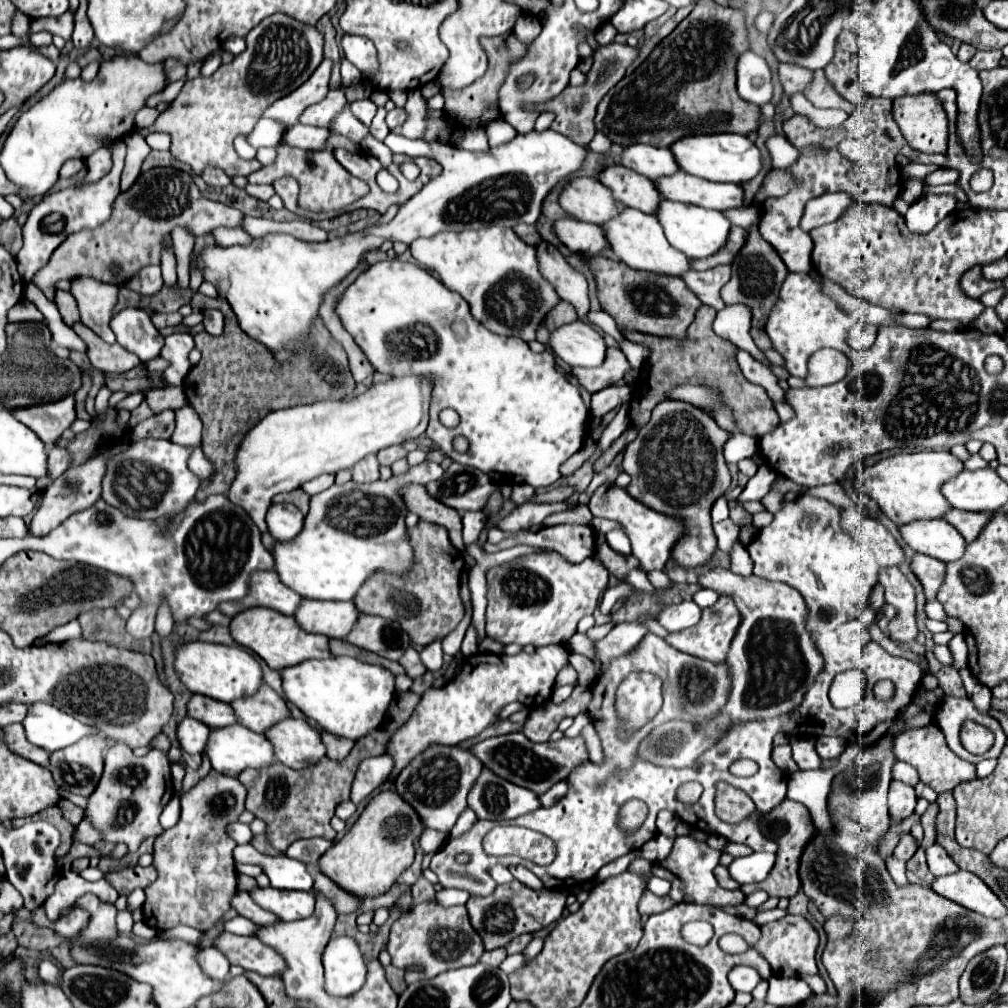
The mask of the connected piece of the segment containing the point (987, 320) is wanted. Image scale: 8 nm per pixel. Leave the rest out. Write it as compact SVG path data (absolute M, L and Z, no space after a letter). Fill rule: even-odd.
M986 308L982 318L976 318L976 322L970 324L976 330L982 330L984 334L1004 334L1004 326L1000 324L1000 318L994 314L994 308Z

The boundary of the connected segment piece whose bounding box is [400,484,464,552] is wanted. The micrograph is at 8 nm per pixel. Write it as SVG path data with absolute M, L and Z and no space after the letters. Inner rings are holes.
M408 484L400 490L404 504L410 512L414 512L418 518L426 522L440 524L448 530L452 544L462 552L464 542L462 542L462 516L456 510L450 510L448 506L442 506L442 502L436 502L426 494L426 488L420 484Z

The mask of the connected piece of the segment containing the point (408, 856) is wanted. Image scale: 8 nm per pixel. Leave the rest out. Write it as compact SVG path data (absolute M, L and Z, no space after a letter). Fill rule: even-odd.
M380 792L368 802L344 838L326 850L326 854L318 860L318 868L348 894L360 900L376 898L388 892L400 874L410 868L414 860L414 840L422 834L422 830L424 826L410 804L398 798L396 792Z

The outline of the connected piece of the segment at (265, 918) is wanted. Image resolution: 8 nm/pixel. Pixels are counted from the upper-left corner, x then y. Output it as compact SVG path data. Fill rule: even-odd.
M238 890L238 892L232 896L230 904L232 904L232 908L234 908L240 916L244 916L244 918L248 918L248 920L252 920L254 924L256 924L256 922L258 922L258 924L278 922L278 918L274 918L274 914L270 914L270 912L262 910L262 908L260 908L252 898L250 898L250 894L248 894L248 892Z

